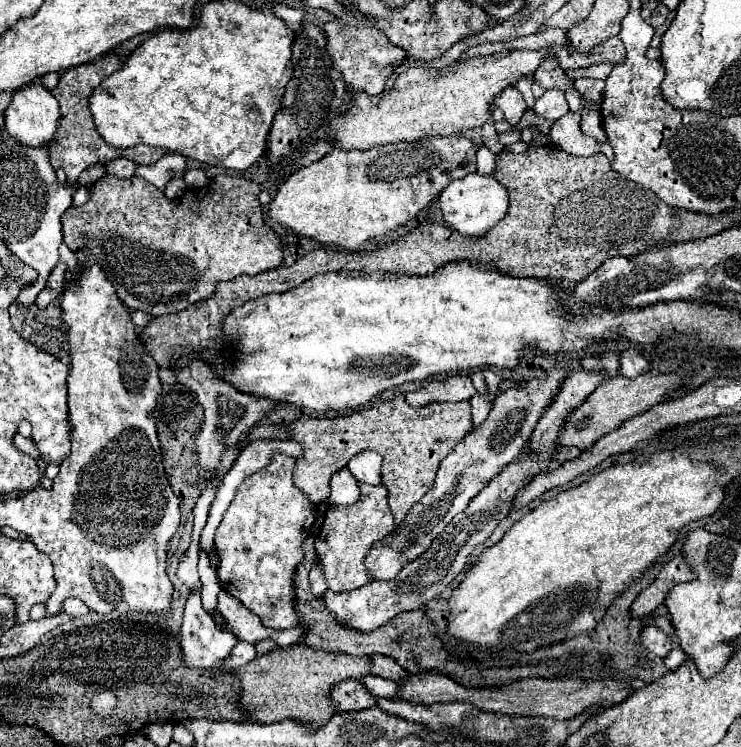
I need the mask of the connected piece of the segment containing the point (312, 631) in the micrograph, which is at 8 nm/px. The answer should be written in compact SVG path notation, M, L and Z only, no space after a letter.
M309 535L303 541L303 561L297 565L295 571L295 609L299 613L299 627L303 627L301 641L309 647L331 651L331 653L347 653L347 655L387 655L393 657L407 673L419 673L419 671L439 671L441 675L455 679L457 683L463 683L467 687L499 687L509 683L509 671L491 671L491 665L479 665L477 651L473 647L461 645L457 641L445 641L439 639L435 625L431 619L423 615L421 609L405 611L389 619L383 627L371 633L359 633L355 629L347 629L323 607L321 599L315 599L309 591L309 571L313 569L317 555L315 555L315 537Z

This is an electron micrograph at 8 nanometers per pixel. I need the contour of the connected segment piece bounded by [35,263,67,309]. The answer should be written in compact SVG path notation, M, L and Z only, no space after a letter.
M59 263L55 267L55 271L51 271L45 289L37 295L37 301L35 301L35 305L39 309L45 309L53 299L57 299L63 293L63 289L65 289L65 271L67 271L67 265L63 265L63 263Z

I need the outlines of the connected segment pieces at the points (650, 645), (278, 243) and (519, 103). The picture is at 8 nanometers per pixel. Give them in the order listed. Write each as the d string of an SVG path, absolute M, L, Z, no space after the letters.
M647 625L641 631L641 643L643 647L653 655L653 657L661 657L665 659L671 651L671 637L665 635L659 627L655 625Z
M103 175L91 187L91 197L85 205L69 207L63 213L63 241L79 255L81 263L101 263L117 295L131 309L143 309L153 317L177 313L197 301L213 297L221 281L239 275L257 275L265 269L283 265L283 251L287 245L271 227L263 225L263 213L257 199L259 193L259 185L245 177L219 175L201 189L187 189L179 199L167 199L163 191L143 177L121 179Z
M505 89L501 91L497 97L495 97L495 105L503 111L505 115L505 121L511 125L511 127L517 127L527 105L523 101L523 95L517 91L517 89Z

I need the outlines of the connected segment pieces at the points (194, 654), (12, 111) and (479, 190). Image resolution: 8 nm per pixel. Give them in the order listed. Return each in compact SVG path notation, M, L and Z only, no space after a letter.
M191 591L181 627L183 665L193 669L215 667L223 657L231 653L235 637L229 631L217 627L215 619L201 607L197 591Z
M31 83L13 95L13 101L5 109L5 129L25 147L49 147L57 139L61 111L57 99L39 83Z
M469 173L463 179L453 179L443 189L443 193L439 195L439 207L447 225L459 231L461 235L483 235L487 229L499 223L499 219L503 219L509 207L509 197L507 189L501 183L497 183L493 177Z

